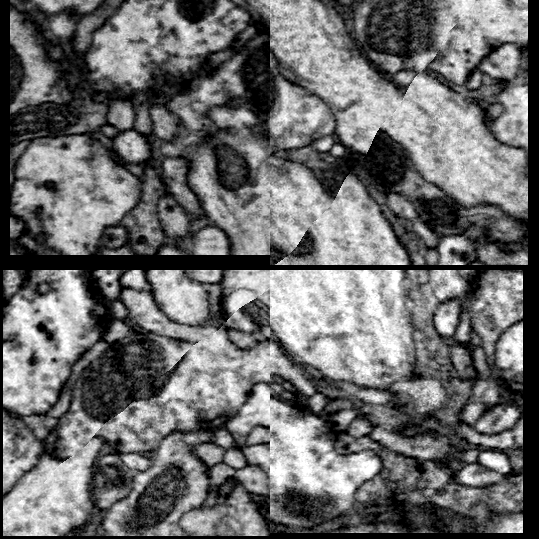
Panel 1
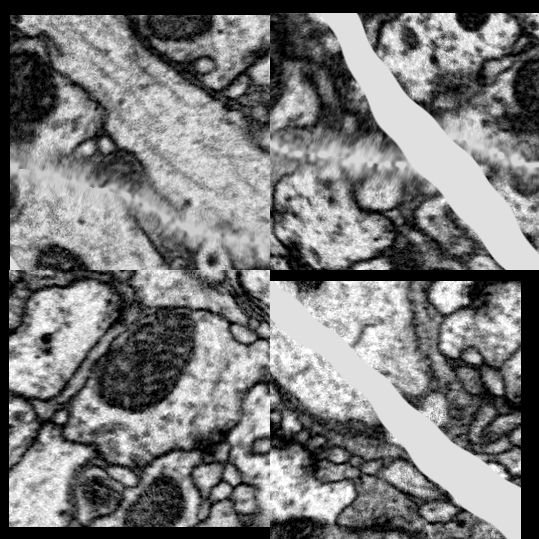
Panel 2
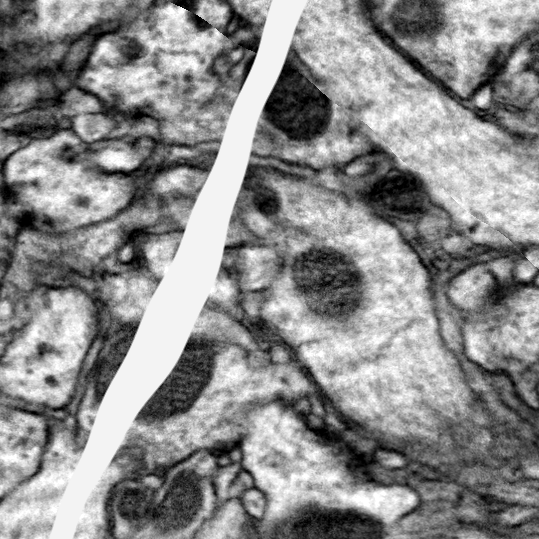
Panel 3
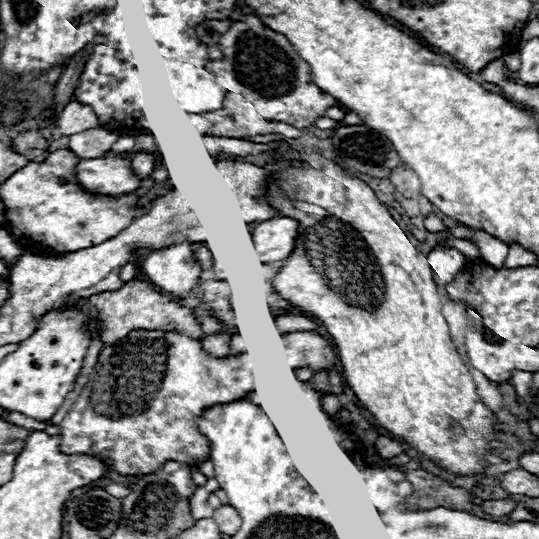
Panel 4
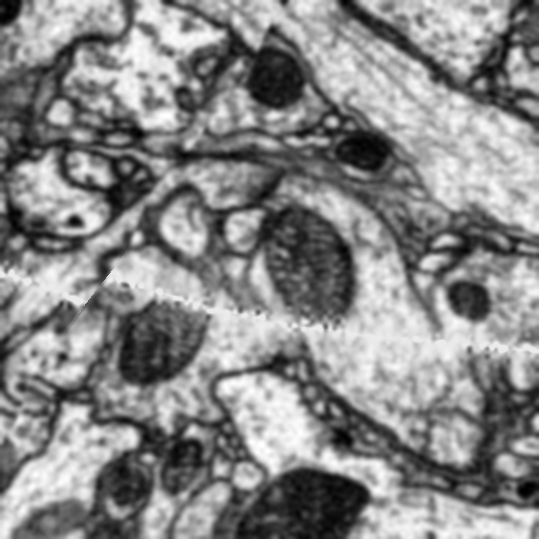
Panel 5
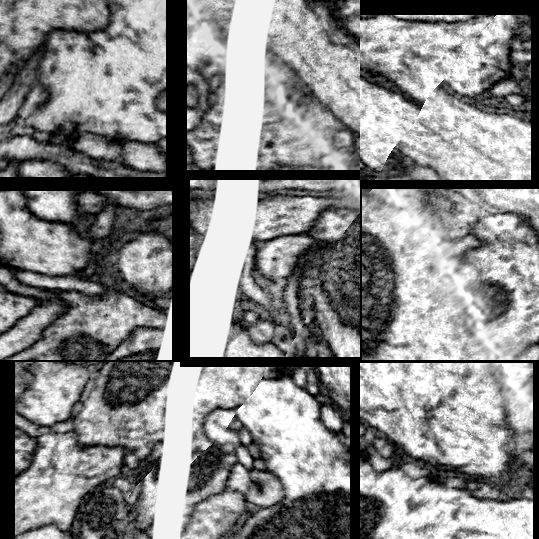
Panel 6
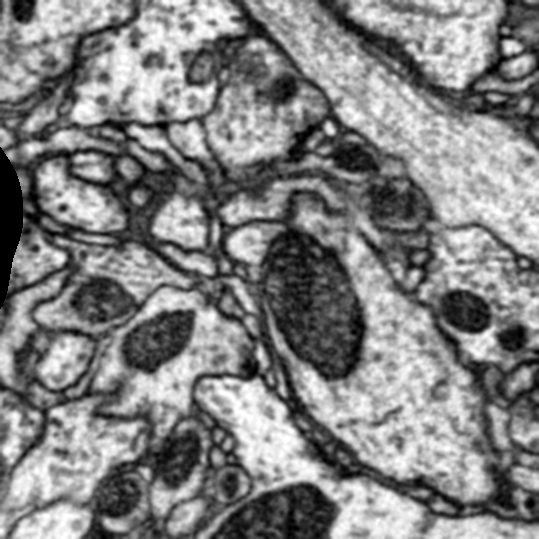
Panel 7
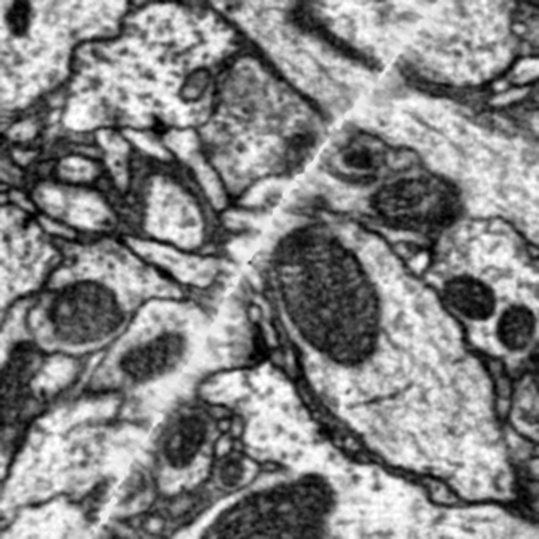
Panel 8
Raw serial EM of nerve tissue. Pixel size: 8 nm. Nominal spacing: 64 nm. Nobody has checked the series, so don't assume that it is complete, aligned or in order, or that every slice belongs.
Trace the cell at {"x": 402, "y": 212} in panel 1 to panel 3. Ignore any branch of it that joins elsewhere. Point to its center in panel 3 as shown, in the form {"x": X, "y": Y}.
{"x": 435, "y": 228}

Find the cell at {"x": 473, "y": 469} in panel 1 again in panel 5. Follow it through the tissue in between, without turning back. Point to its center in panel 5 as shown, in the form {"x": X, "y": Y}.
{"x": 466, "y": 491}

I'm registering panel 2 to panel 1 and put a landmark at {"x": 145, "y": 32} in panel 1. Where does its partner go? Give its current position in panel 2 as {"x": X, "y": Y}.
{"x": 427, "y": 34}

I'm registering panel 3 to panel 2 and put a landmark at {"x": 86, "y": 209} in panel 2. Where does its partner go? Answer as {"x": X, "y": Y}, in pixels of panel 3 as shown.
{"x": 354, "y": 223}

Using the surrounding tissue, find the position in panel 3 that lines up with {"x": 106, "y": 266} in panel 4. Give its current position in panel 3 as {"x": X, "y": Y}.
{"x": 105, "y": 246}

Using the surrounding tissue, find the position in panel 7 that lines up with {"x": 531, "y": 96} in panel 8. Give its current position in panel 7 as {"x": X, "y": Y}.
{"x": 517, "y": 98}

